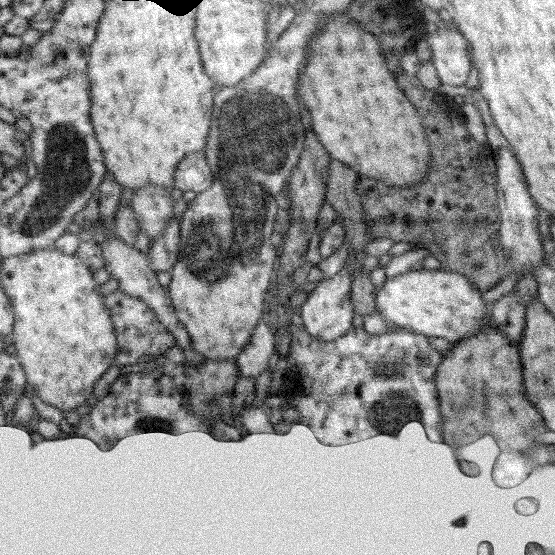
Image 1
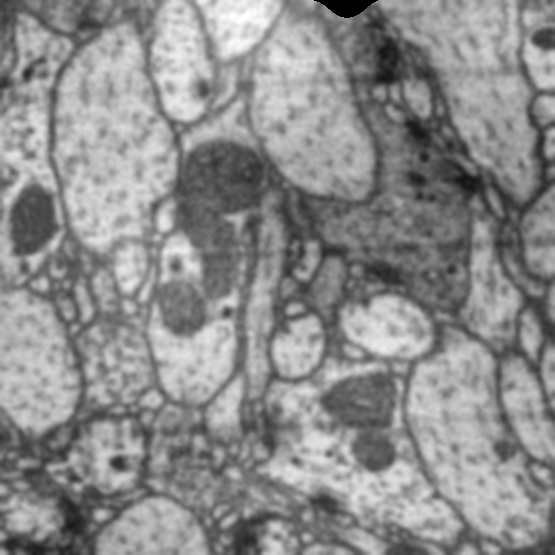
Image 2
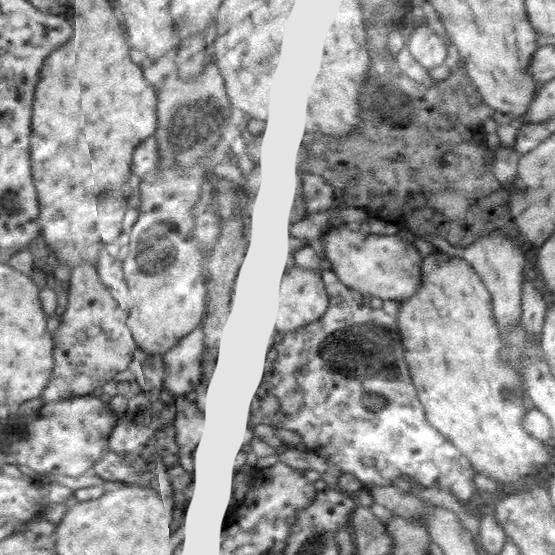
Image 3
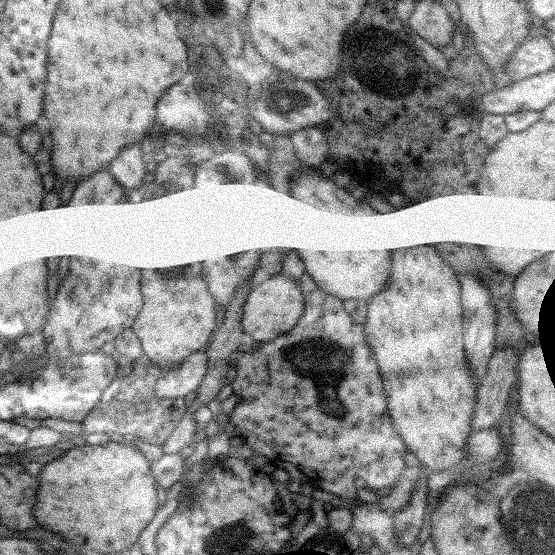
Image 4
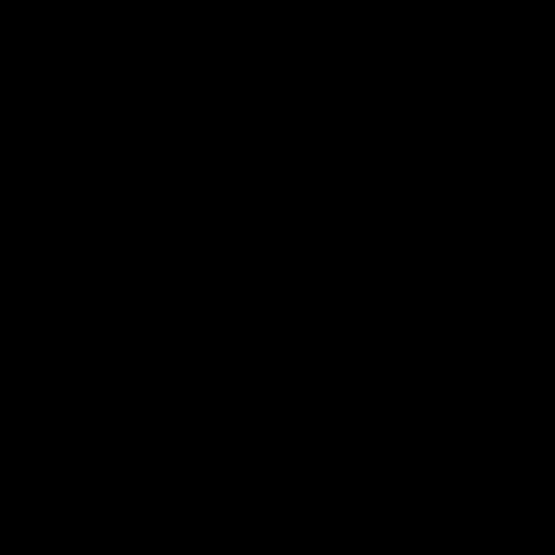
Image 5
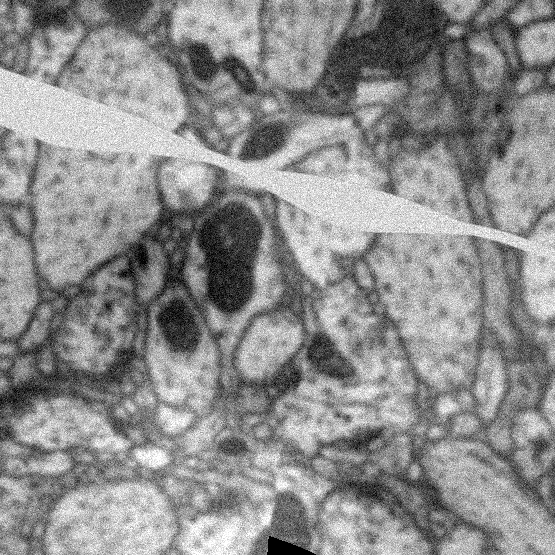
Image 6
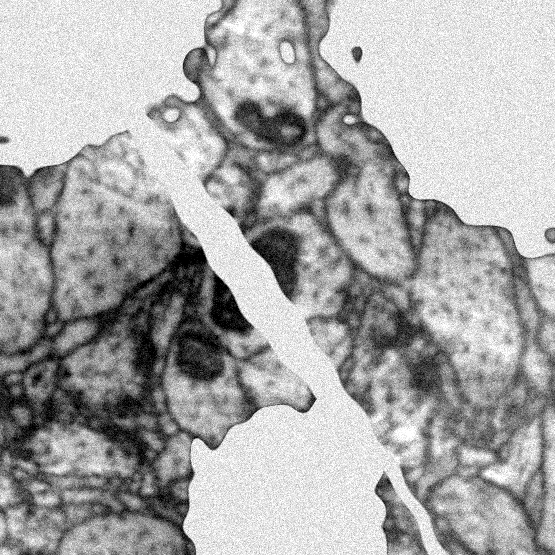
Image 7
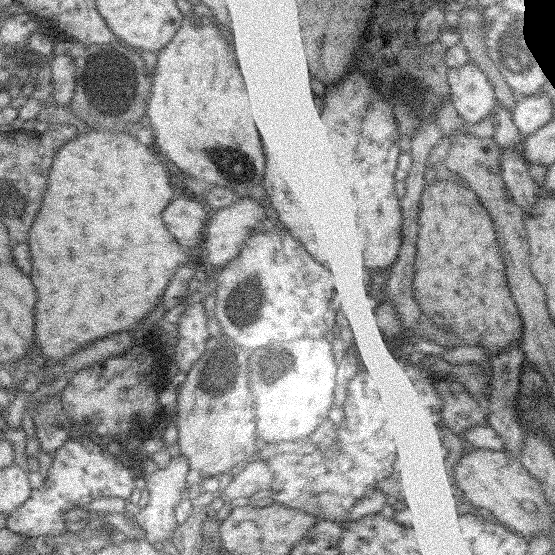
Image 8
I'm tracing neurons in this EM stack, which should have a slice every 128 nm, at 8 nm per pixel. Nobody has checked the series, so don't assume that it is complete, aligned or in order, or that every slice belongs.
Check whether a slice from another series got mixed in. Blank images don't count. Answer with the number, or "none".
none

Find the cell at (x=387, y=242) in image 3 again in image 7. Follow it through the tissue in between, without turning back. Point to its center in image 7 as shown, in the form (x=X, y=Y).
(x=365, y=213)

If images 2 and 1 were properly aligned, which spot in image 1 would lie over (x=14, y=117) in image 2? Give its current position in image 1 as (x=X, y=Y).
(x=51, y=72)

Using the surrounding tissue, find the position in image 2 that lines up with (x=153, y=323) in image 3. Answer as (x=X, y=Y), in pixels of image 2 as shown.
(x=184, y=387)

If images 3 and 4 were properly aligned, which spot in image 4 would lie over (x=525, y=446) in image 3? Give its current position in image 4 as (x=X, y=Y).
(x=482, y=461)

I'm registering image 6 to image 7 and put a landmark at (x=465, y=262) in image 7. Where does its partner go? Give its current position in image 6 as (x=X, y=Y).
(x=426, y=192)

